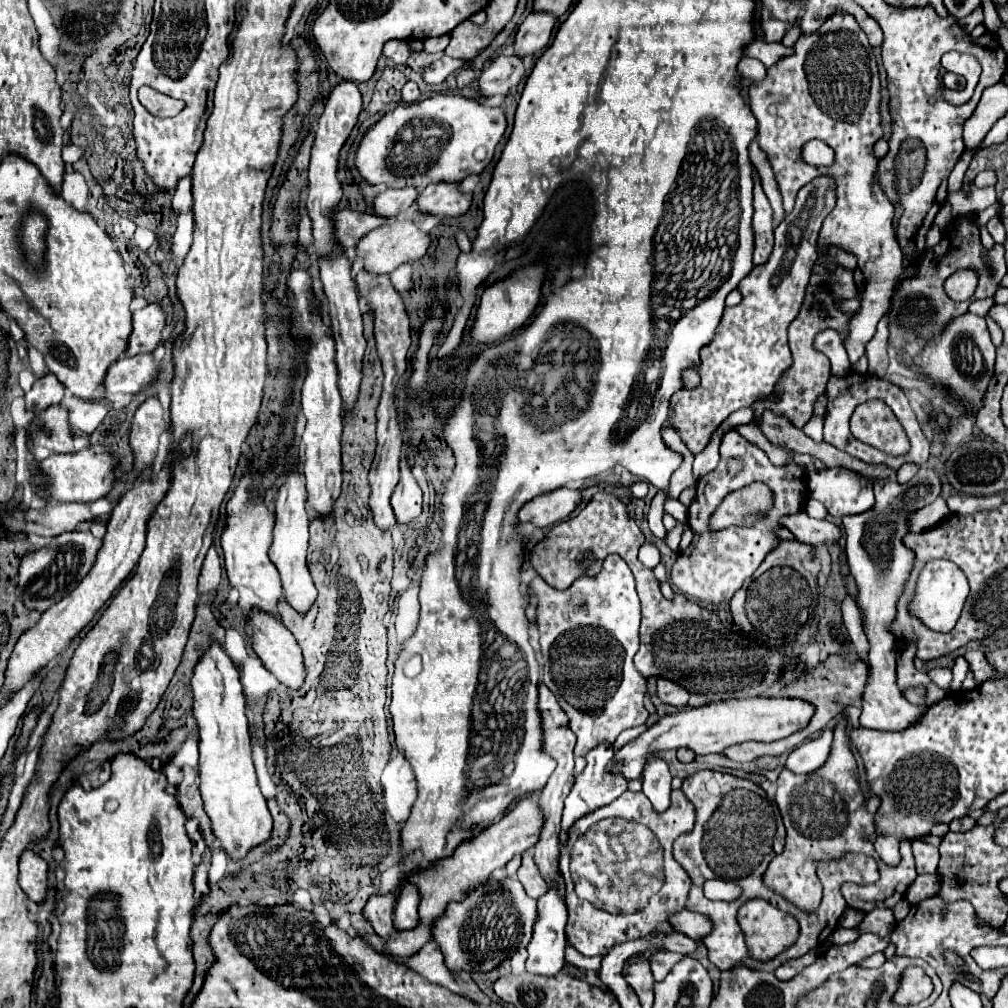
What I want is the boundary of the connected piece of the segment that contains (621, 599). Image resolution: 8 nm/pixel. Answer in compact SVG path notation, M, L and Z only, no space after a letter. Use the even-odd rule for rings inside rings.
M607 555L601 571L595 577L583 575L567 591L553 589L541 577L535 577L529 583L529 589L537 601L537 627L541 633L539 643L543 653L543 683L555 693L561 709L569 717L569 729L577 737L575 755L585 757L591 749L595 749L595 745L599 745L599 741L615 743L621 731L643 725L649 717L647 709L643 707L647 681L633 667L633 655L639 649L641 605L635 591L635 579L627 563L619 555ZM561 635L563 643L555 643Z

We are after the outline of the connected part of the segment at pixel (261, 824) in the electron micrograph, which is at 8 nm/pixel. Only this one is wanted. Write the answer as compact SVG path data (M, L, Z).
M213 639L193 667L191 691L193 717L199 727L199 791L221 847L233 859L241 859L251 847L271 835L273 819L255 777L239 671L219 641Z

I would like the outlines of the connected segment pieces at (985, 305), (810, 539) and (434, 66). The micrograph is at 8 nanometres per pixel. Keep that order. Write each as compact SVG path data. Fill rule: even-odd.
M989 297L989 299L981 299L981 301L973 301L973 303L969 305L969 311L971 311L973 315L985 317L987 311L991 309L991 305L993 305L993 299L991 299L991 297Z
M807 513L783 517L781 525L791 529L797 541L809 543L809 545L833 545L841 539L841 527L837 527L831 521L811 519Z
M443 55L439 61L435 61L435 63L431 63L427 69L425 69L425 81L427 83L433 83L433 85L437 85L437 83L441 83L441 81L445 81L445 79L454 74L457 69L461 69L465 65L465 61L455 61L453 57L447 57L447 55Z

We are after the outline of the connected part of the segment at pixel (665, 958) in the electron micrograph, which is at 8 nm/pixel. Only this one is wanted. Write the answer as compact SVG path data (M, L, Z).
M669 951L657 953L657 955L651 959L651 971L653 971L653 977L655 977L657 981L665 979L665 977L669 975L671 967L673 967L679 959L681 959L679 953L669 953Z

